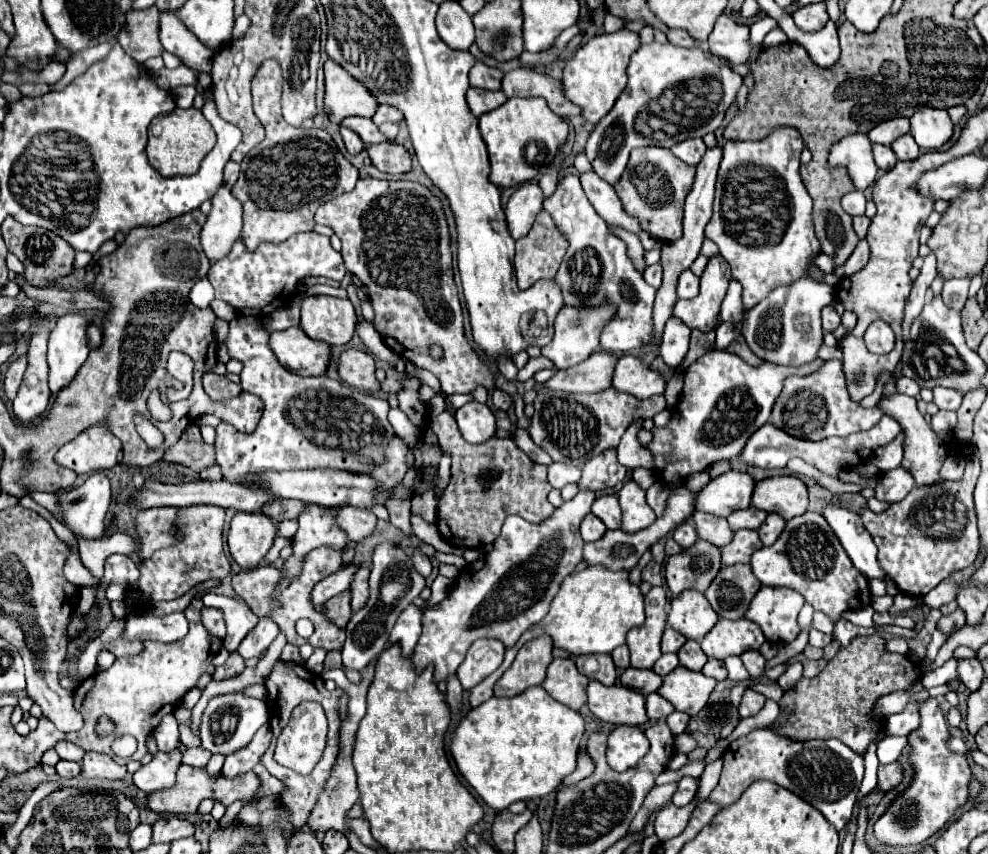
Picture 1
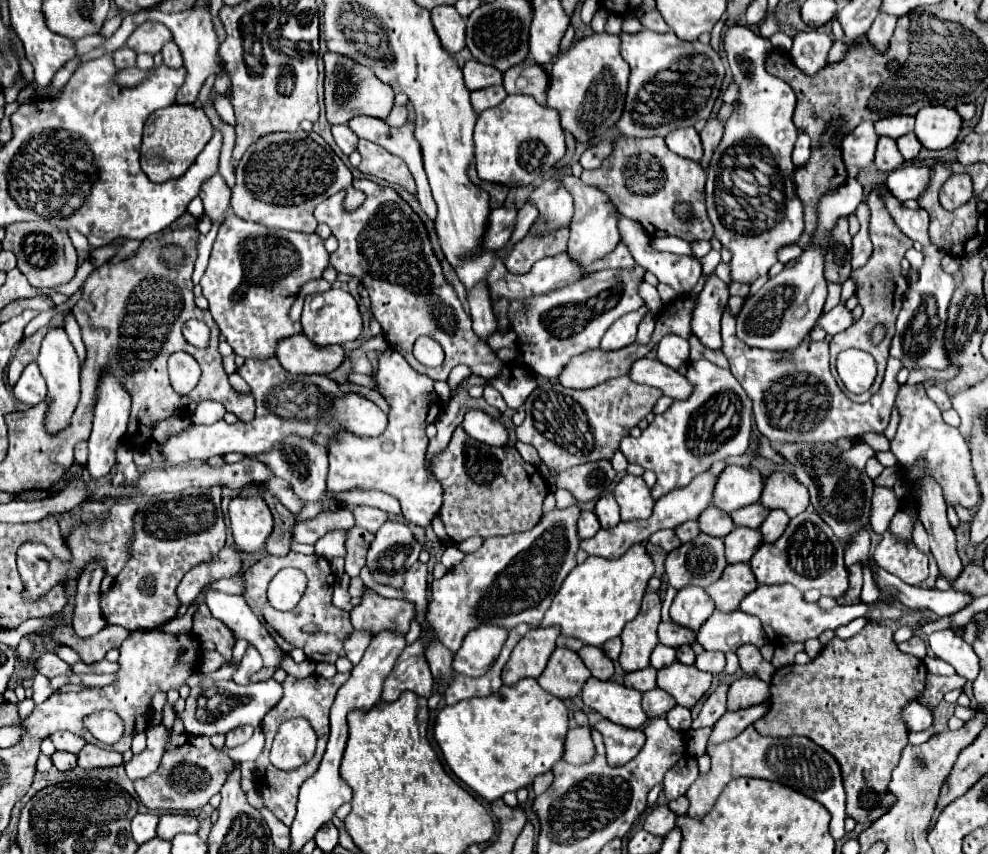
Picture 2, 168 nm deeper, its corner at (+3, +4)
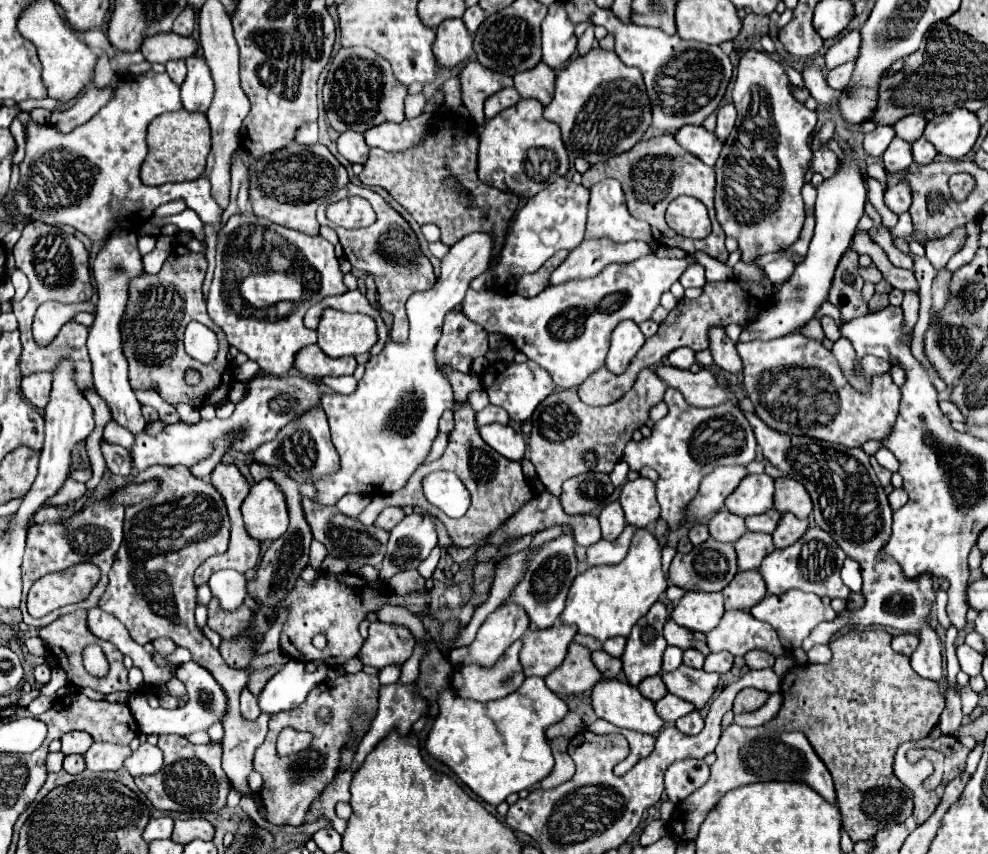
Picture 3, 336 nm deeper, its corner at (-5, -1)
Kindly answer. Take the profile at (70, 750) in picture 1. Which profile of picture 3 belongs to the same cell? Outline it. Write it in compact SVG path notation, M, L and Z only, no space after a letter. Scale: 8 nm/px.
M68 732L62 736L62 752L64 754L86 754L92 742L94 740L88 732Z

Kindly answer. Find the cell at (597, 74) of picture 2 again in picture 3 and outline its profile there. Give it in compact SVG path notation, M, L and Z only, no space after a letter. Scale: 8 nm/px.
M592 48L586 56L578 56L560 70L556 94L544 108L544 118L560 126L568 152L590 164L626 152L650 126L650 104L642 74L620 62L614 50Z

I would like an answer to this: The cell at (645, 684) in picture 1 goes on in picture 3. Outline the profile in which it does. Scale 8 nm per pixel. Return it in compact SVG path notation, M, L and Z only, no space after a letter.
M660 674L644 678L644 680L638 684L638 690L642 692L642 696L646 696L646 698L652 700L652 702L656 702L656 700L660 700L662 696L668 694L668 690L666 690L666 686L664 686Z

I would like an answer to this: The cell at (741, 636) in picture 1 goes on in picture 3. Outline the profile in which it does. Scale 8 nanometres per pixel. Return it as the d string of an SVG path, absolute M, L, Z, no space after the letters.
M728 610L724 612L720 624L708 632L710 652L730 652L732 656L744 656L746 652L758 648L772 656L782 656L784 648L770 624L764 624L750 616L748 610Z

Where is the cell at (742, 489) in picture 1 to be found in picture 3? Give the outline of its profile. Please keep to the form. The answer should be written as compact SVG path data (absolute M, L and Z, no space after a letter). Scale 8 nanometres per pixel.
M750 474L726 498L726 508L738 516L762 514L772 508L774 480L768 474Z

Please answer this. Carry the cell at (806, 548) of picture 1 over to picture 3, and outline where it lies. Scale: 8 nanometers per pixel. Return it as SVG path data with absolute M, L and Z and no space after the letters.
M810 526L806 530L806 534L792 546L784 548L784 550L770 552L762 560L760 574L762 574L770 594L784 594L792 588L798 588L802 592L818 594L820 598L828 596L828 598L844 598L846 600L850 596L850 588L840 578L844 558L846 556L842 552L842 548L836 544L836 540L828 532L824 532L818 526Z

